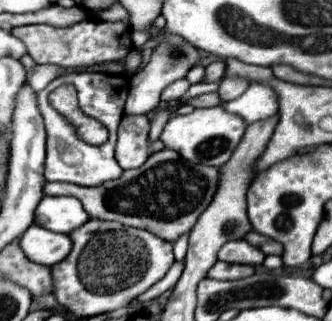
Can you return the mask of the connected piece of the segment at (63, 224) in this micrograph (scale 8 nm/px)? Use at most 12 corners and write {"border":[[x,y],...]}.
{"border":[[44,196],[34,222],[70,234],[88,222],[72,196]]}

